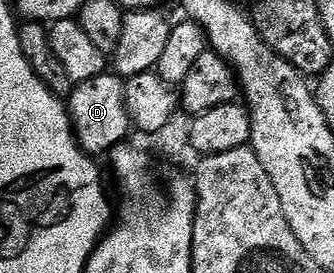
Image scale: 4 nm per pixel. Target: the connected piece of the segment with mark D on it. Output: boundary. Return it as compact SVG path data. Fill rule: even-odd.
M104 72L101 76L93 76L93 80L76 82L71 97L66 99L67 113L71 115L71 129L81 149L89 155L110 155L117 146L128 141L127 133L133 127L129 120L129 112L125 112L124 79L114 72Z

